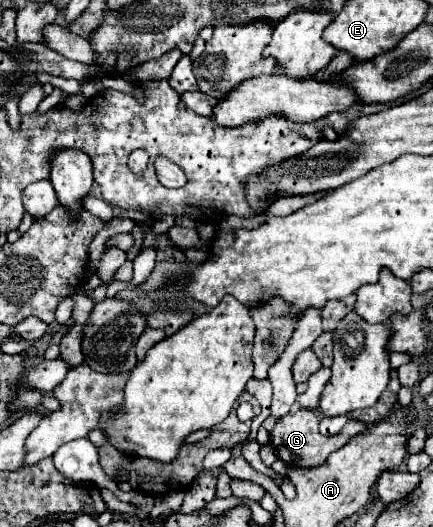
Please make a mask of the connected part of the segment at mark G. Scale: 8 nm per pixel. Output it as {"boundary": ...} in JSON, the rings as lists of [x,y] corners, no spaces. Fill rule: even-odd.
{"boundary":[[[306,408],[298,410],[296,414],[286,414],[286,416],[282,416],[282,418],[276,422],[274,430],[270,432],[270,442],[272,442],[272,446],[276,448],[278,458],[284,460],[288,466],[296,466],[296,468],[320,466],[320,464],[324,464],[324,460],[326,460],[334,450],[342,448],[350,438],[354,438],[356,434],[360,434],[360,432],[364,432],[364,430],[368,428],[364,422],[348,420],[340,434],[336,434],[336,436],[324,436],[324,434],[320,434],[320,430],[318,430],[320,418],[322,418],[320,412],[316,412],[316,410],[306,410]]]}

